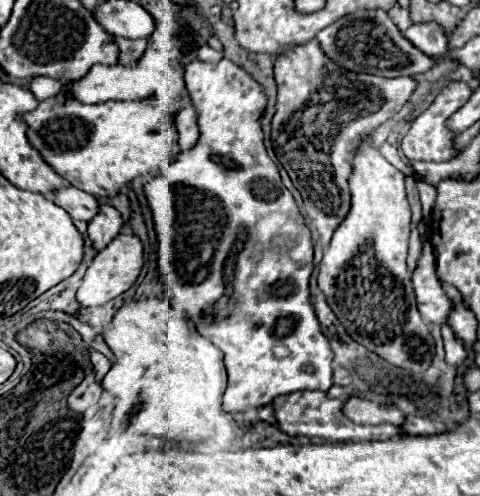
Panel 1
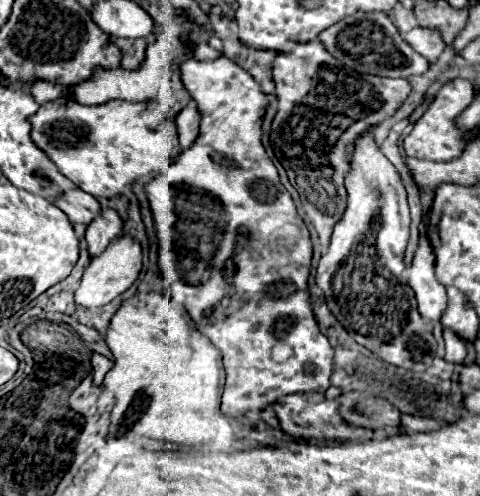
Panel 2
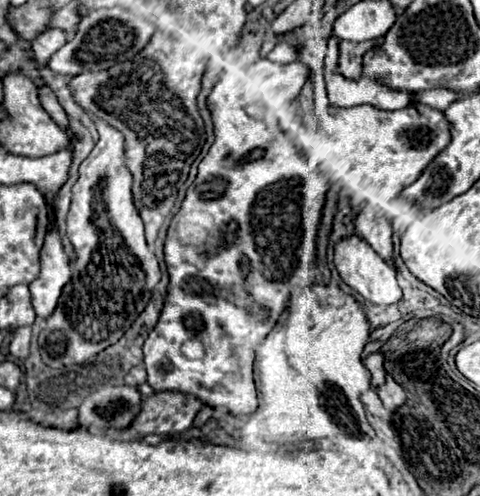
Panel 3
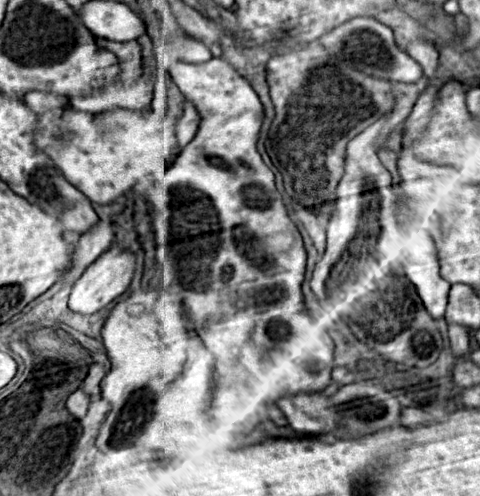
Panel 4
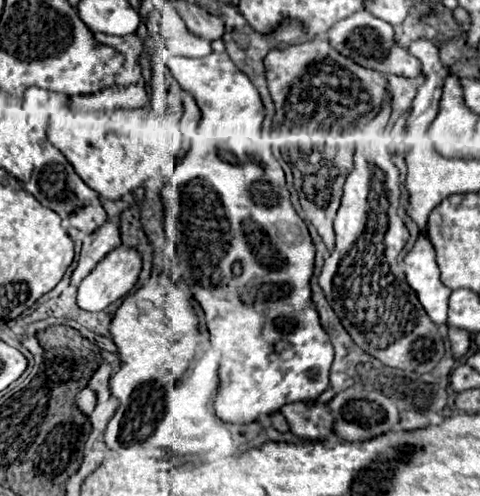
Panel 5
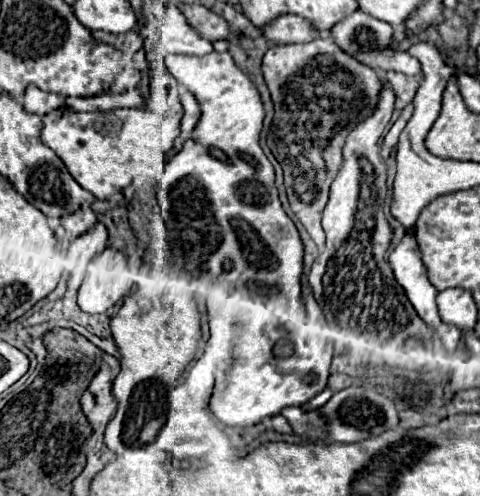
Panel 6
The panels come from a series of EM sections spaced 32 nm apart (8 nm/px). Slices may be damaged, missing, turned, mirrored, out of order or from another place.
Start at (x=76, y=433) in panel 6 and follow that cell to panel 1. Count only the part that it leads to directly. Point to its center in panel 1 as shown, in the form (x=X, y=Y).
(x=16, y=447)

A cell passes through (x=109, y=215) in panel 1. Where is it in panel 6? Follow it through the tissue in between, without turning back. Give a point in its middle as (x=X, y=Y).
(x=80, y=253)

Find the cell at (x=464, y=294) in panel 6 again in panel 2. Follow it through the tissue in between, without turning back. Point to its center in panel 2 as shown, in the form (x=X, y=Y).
(x=461, y=316)

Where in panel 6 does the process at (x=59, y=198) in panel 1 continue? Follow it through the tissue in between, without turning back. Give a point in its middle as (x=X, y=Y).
(x=82, y=221)

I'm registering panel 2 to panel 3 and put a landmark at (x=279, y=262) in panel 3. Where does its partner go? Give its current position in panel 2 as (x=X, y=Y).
(x=195, y=266)

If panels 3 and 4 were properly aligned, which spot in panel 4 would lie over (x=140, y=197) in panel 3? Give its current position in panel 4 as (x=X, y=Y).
(x=330, y=205)

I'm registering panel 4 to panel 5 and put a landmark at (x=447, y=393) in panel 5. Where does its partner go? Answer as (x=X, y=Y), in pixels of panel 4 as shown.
(x=446, y=388)

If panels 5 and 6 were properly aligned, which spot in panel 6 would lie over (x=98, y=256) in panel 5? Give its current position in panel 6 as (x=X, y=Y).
(x=86, y=257)

